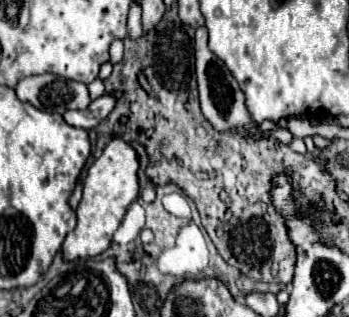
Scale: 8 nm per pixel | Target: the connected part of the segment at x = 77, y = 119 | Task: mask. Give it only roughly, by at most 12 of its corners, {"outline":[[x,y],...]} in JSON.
{"outline":[[103,95],[87,109],[65,111],[71,127],[97,127],[115,107],[117,97]]}

